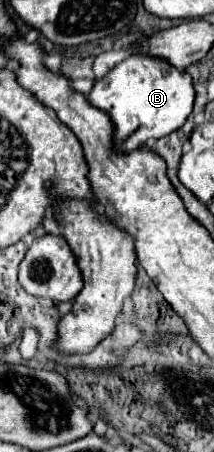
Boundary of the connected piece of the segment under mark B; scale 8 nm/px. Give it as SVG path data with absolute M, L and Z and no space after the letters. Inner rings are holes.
M130 55L106 77L96 81L86 99L92 107L108 113L114 125L114 149L118 153L128 153L132 149L140 149L152 137L160 139L180 129L186 117L192 113L194 87L188 73L174 69L166 61L146 55Z

